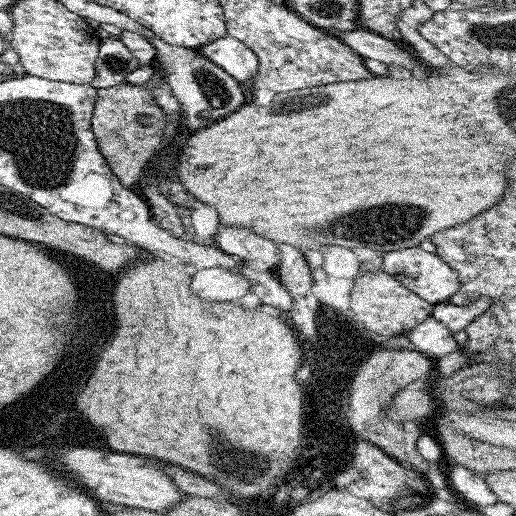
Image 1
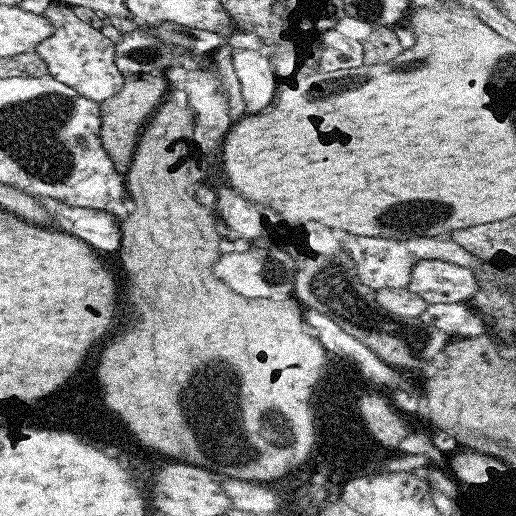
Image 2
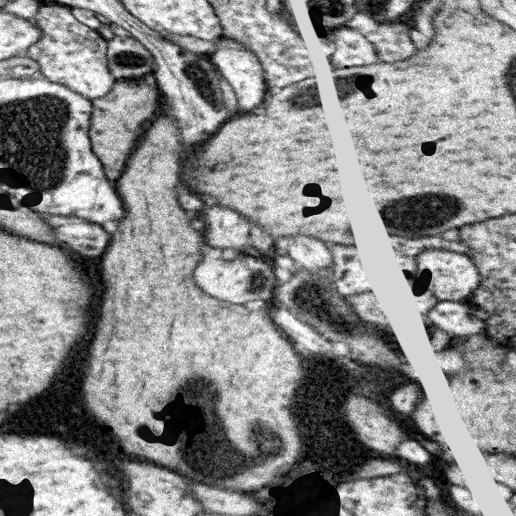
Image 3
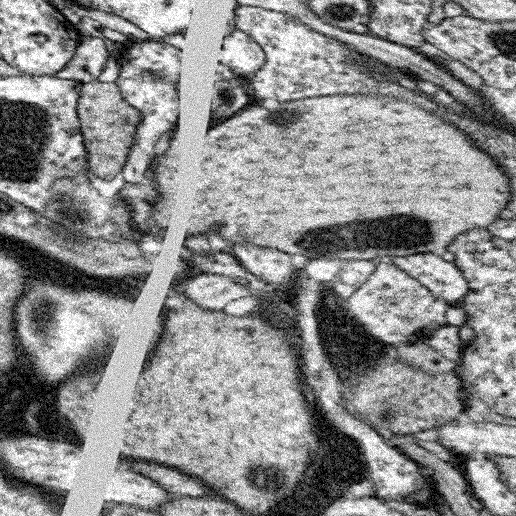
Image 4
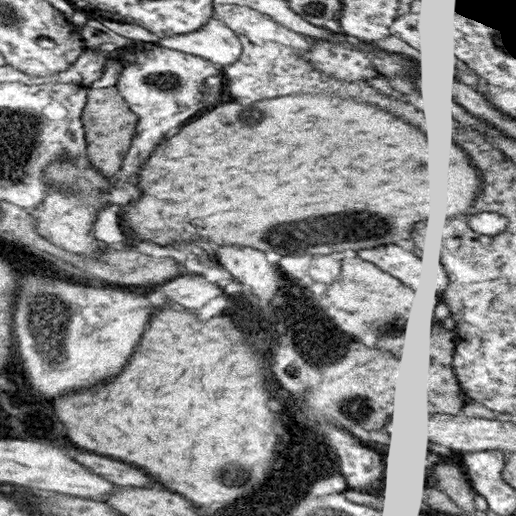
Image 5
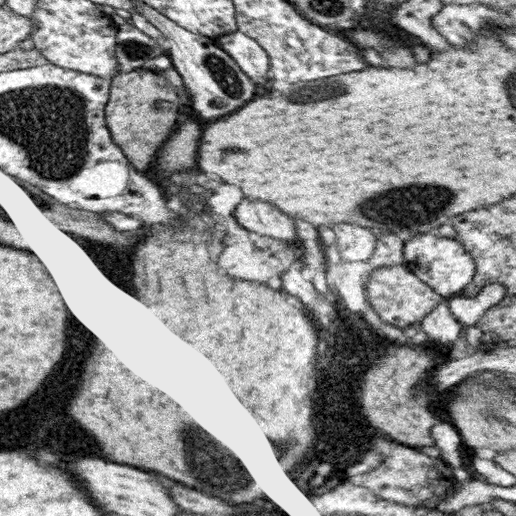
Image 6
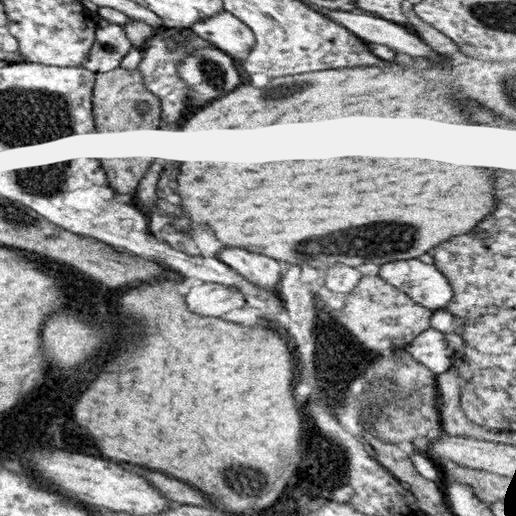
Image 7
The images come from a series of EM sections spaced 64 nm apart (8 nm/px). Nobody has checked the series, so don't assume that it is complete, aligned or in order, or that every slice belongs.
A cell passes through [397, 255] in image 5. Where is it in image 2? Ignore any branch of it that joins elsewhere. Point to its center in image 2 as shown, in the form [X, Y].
[436, 281]

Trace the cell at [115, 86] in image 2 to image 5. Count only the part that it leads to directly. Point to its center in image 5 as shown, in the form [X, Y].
[31, 35]

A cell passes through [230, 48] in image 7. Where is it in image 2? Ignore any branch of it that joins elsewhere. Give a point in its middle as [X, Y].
[257, 77]

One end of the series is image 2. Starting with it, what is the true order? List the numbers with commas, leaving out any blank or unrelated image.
2, 3, 6, 1, 7, 4, 5

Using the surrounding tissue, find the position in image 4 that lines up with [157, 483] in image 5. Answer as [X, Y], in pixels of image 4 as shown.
[198, 489]

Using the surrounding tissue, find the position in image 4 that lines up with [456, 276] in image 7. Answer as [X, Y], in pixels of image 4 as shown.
[477, 273]

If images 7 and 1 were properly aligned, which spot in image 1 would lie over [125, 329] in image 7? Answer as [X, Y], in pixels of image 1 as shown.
[125, 318]

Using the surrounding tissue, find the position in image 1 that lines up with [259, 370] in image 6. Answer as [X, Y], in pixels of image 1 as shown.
[244, 383]

